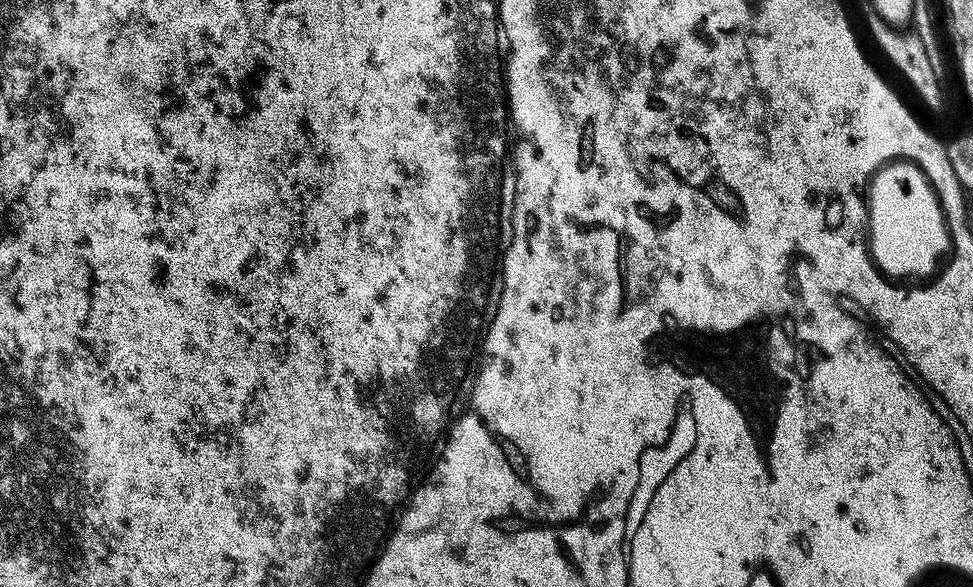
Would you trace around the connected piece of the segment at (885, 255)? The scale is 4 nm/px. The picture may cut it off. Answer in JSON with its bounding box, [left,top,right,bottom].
[866,156,956,278]

